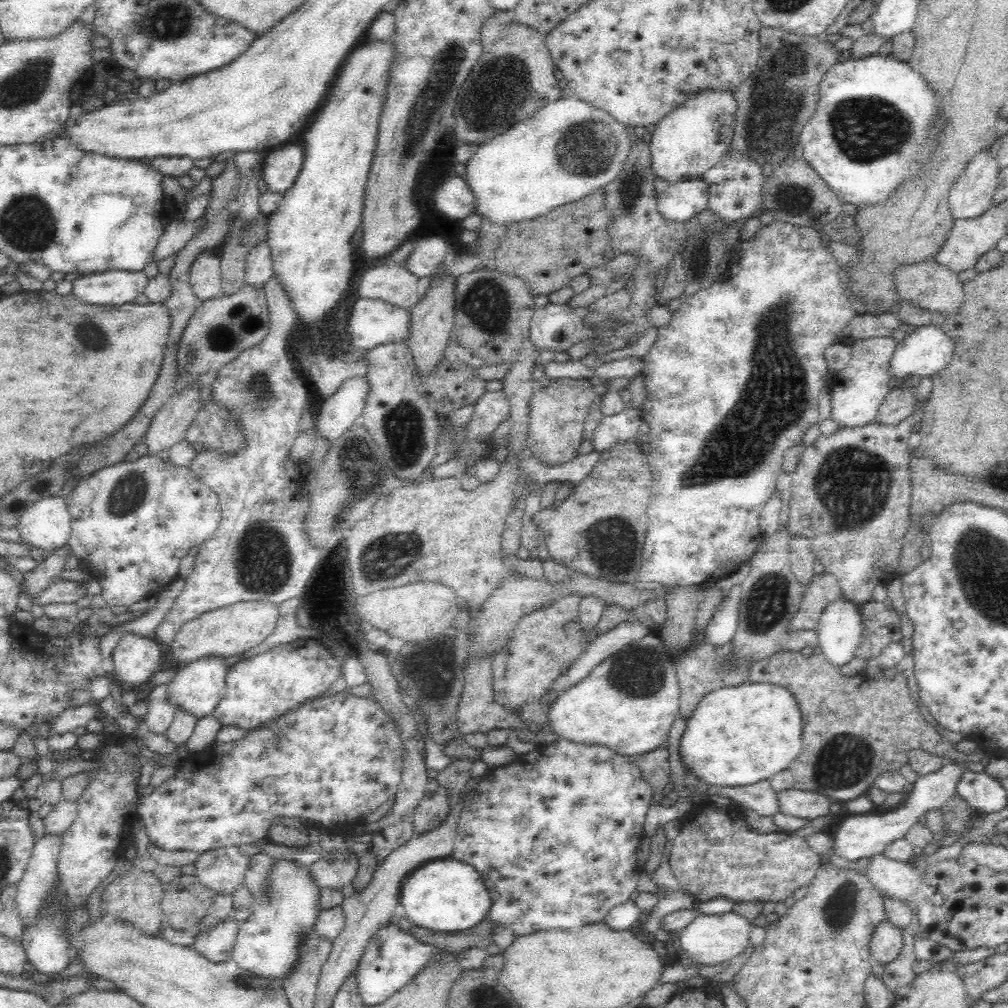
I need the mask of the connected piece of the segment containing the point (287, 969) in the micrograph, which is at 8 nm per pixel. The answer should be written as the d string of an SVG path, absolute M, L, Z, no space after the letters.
M274 858L267 868L265 883L261 895L251 895L247 909L250 916L246 922L239 923L237 939L233 944L231 959L247 972L262 981L271 980L279 986L300 966L302 944L312 937L318 916L323 910L320 907L320 896L323 888L312 875L310 866L300 864L292 858Z

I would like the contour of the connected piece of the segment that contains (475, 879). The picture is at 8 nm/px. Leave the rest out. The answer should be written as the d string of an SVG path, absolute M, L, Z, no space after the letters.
M450 857L434 859L422 864L402 882L400 903L404 917L412 924L444 932L468 930L488 918L492 895L480 871L468 861Z

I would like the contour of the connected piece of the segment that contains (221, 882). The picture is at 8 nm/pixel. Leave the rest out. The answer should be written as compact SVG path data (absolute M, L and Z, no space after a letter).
M235 846L216 848L201 854L201 858L194 862L194 874L198 875L200 882L217 893L232 893L244 879L248 857L239 852Z

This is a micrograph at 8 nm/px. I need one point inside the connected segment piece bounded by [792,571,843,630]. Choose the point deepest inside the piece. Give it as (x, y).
(825, 590)

